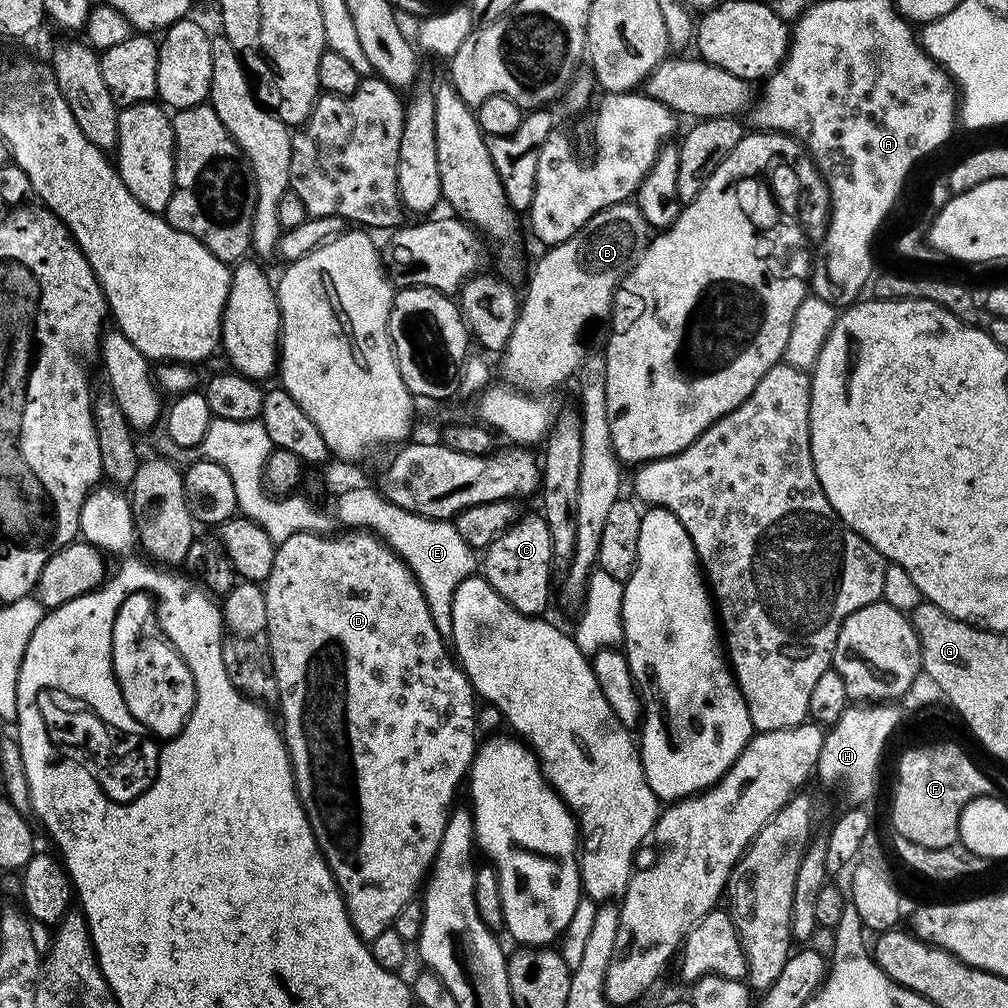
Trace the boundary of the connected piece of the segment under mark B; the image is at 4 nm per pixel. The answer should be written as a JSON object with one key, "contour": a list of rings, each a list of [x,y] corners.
{"contour":[[[635,202],[611,204],[604,208],[590,222],[586,222],[576,235],[566,242],[553,244],[548,252],[532,268],[528,289],[522,292],[520,315],[504,351],[499,353],[498,372],[505,376],[509,385],[529,394],[544,394],[547,388],[556,388],[563,380],[577,375],[584,363],[586,349],[580,345],[580,335],[591,316],[609,315],[616,299],[616,290],[621,287],[625,276],[638,263],[650,243],[650,225]]]}

